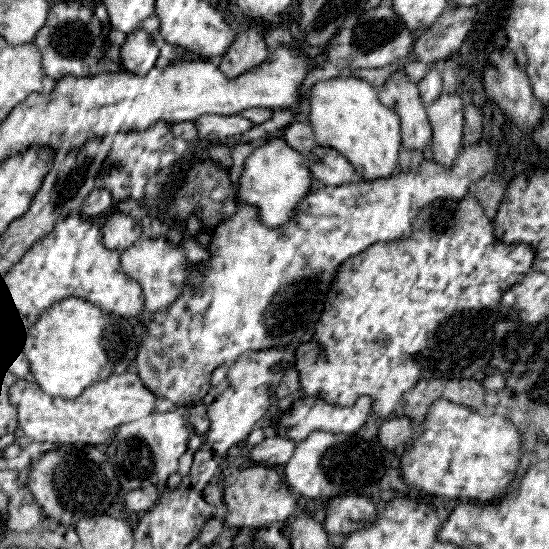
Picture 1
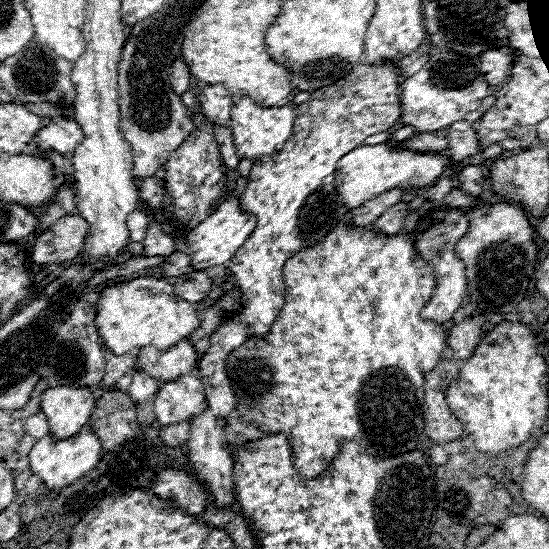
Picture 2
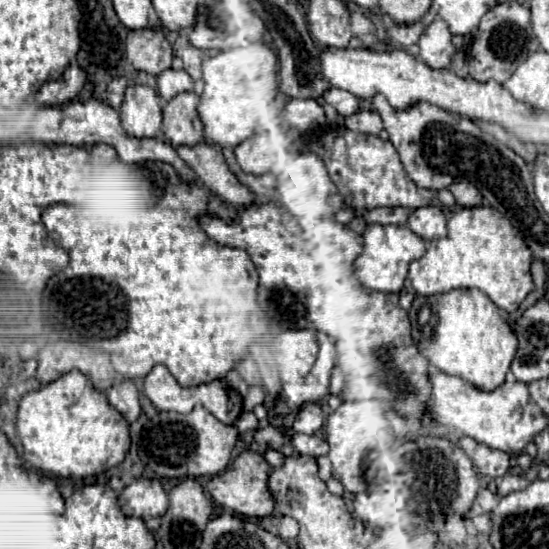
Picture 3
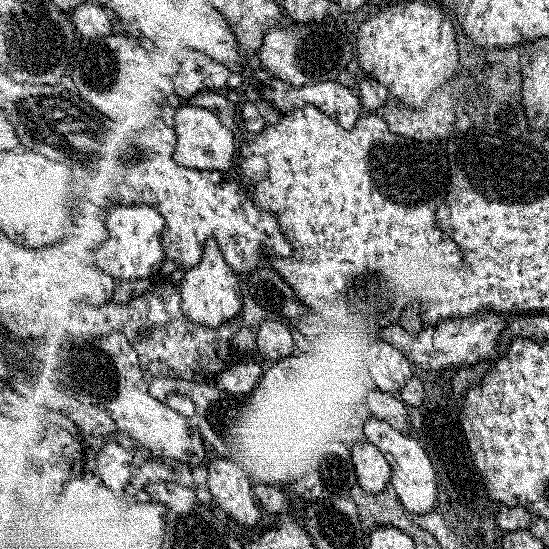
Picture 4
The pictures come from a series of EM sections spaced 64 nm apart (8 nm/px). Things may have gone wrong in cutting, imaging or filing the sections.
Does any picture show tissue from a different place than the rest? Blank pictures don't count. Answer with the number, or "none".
none

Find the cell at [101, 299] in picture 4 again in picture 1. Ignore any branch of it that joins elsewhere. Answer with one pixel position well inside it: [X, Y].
[120, 230]

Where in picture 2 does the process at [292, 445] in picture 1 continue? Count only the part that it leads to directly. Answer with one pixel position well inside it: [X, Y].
[470, 176]

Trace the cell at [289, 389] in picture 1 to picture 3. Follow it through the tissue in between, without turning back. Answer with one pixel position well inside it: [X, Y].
[247, 369]

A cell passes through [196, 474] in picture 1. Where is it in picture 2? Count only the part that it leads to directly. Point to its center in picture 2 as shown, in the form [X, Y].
[462, 135]

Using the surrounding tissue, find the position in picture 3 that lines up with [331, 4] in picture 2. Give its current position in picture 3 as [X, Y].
[490, 352]

